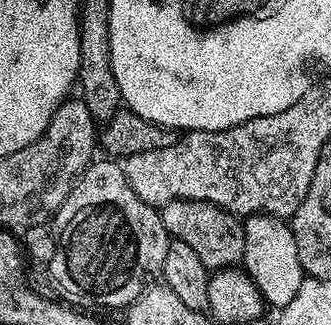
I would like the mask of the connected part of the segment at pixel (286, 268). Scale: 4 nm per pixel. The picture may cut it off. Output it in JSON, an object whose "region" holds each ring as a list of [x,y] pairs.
{"region":[[[251,214],[244,219],[243,225],[245,227],[243,270],[252,278],[262,294],[266,307],[282,308],[289,305],[307,277],[299,260],[299,248],[295,248],[290,223],[271,214]]]}

